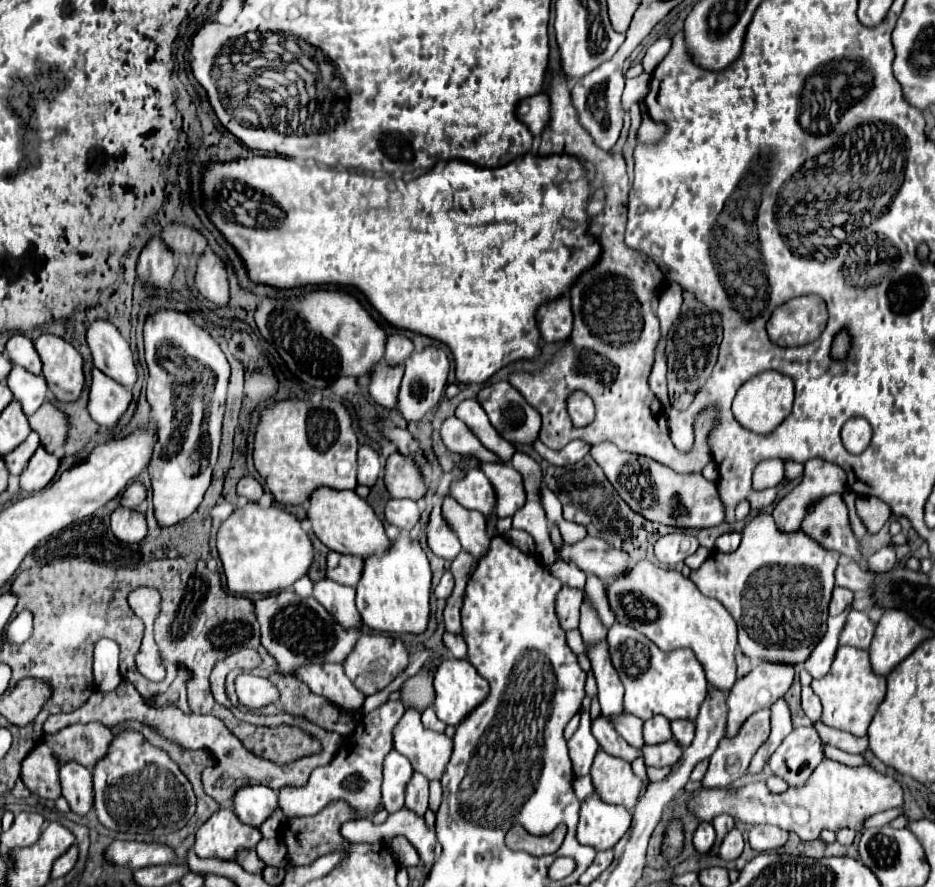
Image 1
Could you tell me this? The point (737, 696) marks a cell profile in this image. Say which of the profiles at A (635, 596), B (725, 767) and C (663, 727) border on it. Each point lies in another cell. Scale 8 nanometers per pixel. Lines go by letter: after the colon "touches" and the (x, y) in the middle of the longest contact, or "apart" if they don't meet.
A: touches (732, 686)
B: touches (747, 718)
C: apart

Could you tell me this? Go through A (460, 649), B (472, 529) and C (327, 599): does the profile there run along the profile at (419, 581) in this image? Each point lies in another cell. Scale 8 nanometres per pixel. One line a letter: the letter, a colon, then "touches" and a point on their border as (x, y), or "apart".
A: apart
B: apart
C: touches (357, 607)

